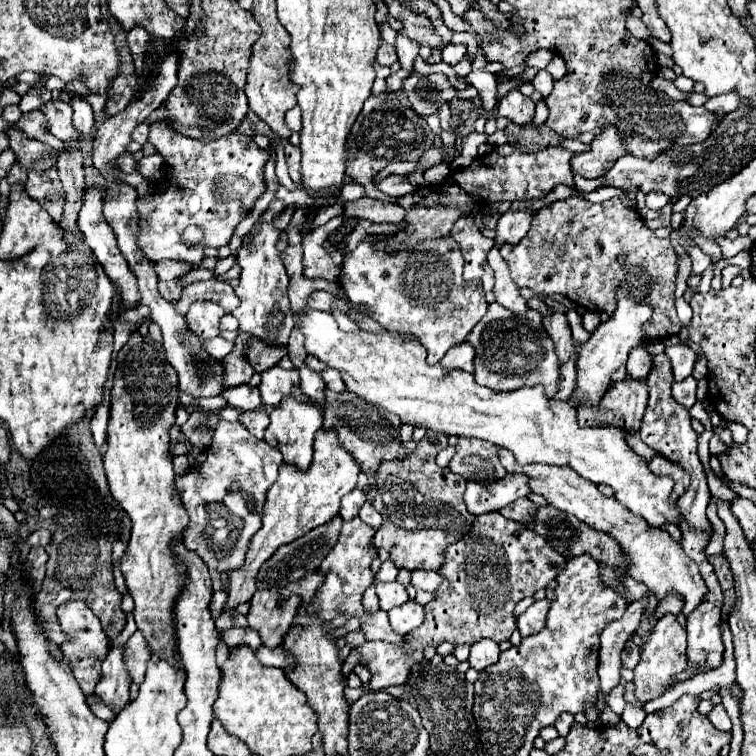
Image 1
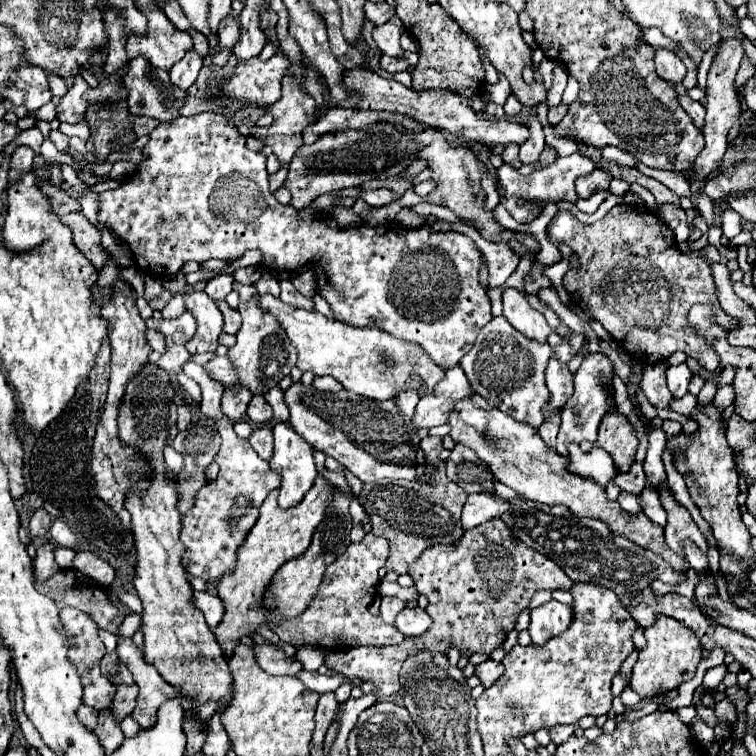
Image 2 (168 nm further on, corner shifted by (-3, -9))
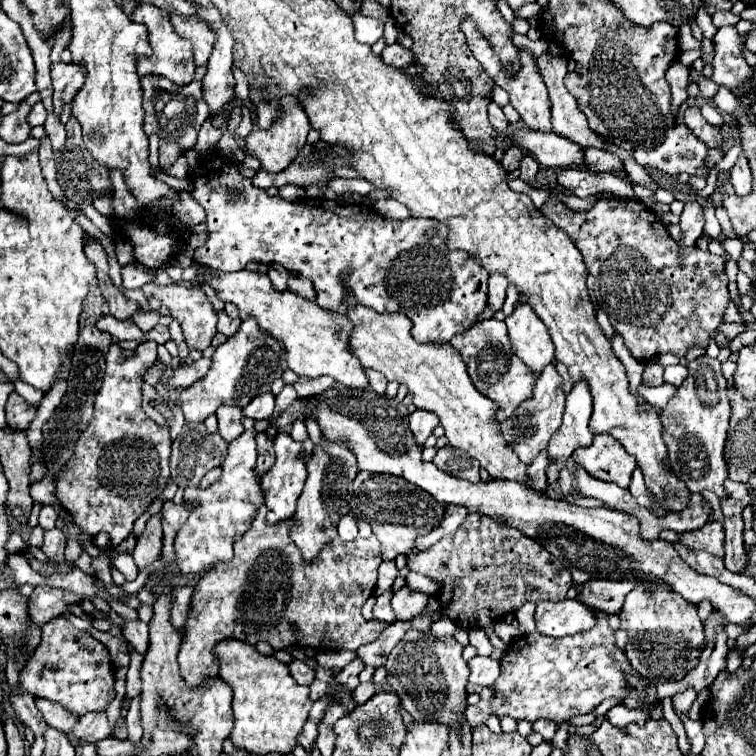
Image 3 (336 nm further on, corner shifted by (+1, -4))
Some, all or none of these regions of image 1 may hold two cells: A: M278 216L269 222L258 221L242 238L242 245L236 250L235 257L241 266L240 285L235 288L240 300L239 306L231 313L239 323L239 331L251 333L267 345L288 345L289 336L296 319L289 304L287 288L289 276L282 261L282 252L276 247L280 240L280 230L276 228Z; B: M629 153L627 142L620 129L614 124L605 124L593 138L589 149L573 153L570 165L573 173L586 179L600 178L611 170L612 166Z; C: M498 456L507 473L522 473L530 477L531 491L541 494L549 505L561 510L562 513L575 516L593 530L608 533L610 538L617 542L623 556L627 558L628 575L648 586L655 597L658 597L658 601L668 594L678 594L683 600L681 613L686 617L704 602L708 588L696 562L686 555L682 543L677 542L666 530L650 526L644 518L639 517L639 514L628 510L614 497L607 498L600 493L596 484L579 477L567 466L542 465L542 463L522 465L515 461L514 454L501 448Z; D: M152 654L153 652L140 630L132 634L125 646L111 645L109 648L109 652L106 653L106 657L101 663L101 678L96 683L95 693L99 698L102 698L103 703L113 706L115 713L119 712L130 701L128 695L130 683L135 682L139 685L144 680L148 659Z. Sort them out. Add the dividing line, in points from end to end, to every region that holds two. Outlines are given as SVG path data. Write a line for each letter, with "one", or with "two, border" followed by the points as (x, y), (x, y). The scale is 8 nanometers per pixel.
A: one
B: one
C: one
D: two, border (125, 646), (125, 667), (132, 681)

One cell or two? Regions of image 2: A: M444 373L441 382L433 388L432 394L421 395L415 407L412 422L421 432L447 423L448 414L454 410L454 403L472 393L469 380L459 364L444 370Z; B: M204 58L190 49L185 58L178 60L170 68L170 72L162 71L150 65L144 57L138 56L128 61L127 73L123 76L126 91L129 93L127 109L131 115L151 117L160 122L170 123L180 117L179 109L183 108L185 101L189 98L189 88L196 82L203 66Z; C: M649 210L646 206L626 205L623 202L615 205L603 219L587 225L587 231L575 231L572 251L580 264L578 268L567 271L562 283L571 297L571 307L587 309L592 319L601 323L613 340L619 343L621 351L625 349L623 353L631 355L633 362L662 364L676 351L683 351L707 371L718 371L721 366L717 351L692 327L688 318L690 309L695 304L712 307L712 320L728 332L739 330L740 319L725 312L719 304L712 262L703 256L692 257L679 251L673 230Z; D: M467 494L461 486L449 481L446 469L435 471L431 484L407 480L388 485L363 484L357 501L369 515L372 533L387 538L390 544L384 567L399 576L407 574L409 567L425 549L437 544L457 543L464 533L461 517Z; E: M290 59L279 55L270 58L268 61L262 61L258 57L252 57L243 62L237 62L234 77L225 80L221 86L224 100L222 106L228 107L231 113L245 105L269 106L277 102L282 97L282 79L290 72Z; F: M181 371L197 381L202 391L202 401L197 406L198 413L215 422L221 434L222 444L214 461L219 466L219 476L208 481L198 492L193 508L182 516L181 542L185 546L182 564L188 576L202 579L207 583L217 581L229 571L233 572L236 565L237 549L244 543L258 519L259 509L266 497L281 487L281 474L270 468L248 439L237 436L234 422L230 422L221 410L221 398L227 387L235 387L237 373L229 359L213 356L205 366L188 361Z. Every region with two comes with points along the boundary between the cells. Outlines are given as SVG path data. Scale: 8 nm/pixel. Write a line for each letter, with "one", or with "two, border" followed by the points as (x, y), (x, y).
A: one
B: two, border (169, 72), (168, 75), (171, 83), (187, 90)
C: one
D: one
E: one
F: two, border (204, 366), (204, 370), (213, 379), (226, 387)

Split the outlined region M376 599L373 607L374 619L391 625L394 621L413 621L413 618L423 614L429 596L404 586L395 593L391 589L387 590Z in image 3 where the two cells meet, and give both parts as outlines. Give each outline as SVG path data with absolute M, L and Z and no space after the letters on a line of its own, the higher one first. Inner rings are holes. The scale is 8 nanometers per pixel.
M406 586L401 587L398 592L393 593L390 602L396 621L413 621L413 618L423 614L427 600L427 594L411 591Z
M387 590L383 592L380 596L377 596L377 602L373 607L373 617L376 620L382 620L383 622L389 623L390 625L396 621L396 617L391 608L391 597L393 597L393 592Z

